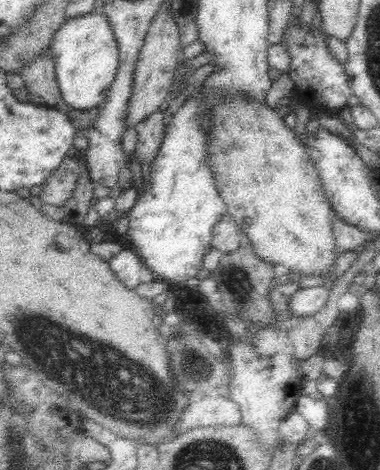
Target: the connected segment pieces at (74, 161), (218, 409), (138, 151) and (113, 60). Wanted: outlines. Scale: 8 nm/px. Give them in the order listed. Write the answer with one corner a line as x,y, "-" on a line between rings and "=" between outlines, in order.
66,156
63,162
60,162
60,166
52,172
52,176
40,186
38,196
43,202
42,204
62,207
72,196
83,167
83,161
80,156
=
204,398
187,406
177,422
175,432
204,426
222,426
222,424
230,426
240,423
240,419
239,406
231,398
=
164,111
153,112
147,116
141,123
132,126
137,134
138,142
133,152
136,159
142,162
154,160
158,147
165,135
=
95,11
64,21
50,46
63,103
72,106
74,110
102,106
119,67
119,47
105,13

